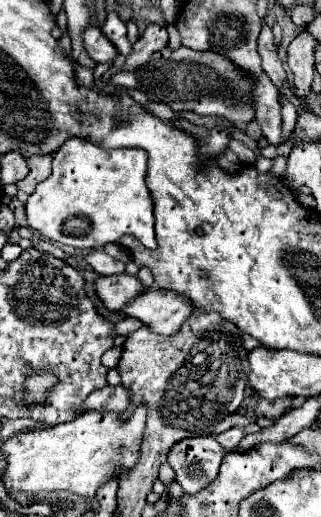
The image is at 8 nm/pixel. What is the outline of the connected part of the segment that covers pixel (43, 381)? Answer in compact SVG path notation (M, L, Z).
M37 374L37 376L29 376L29 380L25 382L27 388L27 400L29 402L43 402L49 388L53 386L53 374Z

